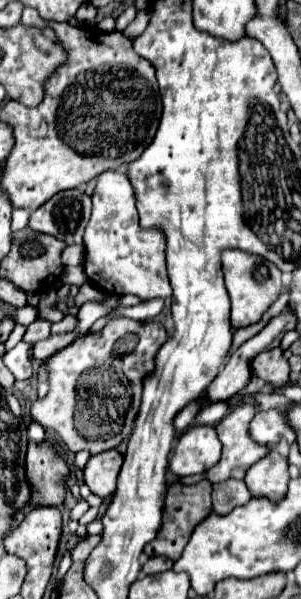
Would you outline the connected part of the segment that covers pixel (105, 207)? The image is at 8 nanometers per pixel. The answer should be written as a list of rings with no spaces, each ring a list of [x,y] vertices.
[[[109,170],[97,178],[93,212],[85,228],[85,274],[107,294],[135,294],[141,300],[169,298],[171,284],[165,268],[165,234],[161,228],[143,228],[135,208],[135,192],[125,172]]]

